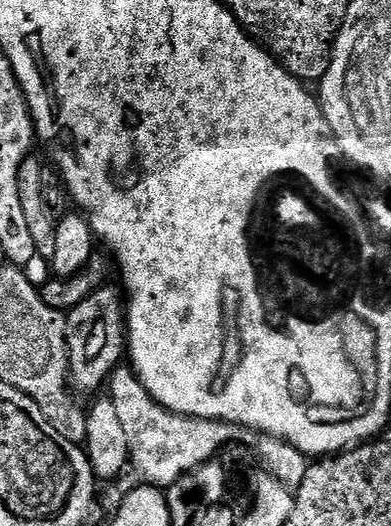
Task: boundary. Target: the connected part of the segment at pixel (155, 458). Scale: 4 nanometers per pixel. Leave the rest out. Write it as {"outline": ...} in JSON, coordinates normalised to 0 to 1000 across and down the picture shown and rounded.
{"outline":[[[304,694],[276,722],[276,757],[297,770],[317,831],[327,831],[332,856],[330,886],[355,903],[366,920],[407,930],[432,928],[437,918],[540,878],[560,857],[596,846],[632,850],[678,894],[726,924],[757,930],[777,914],[793,880],[788,867],[729,835],[678,827],[673,819],[645,819],[611,804],[575,804],[560,797],[514,797],[488,789],[455,789],[414,774],[386,755],[379,740],[353,722],[340,698]]]}

